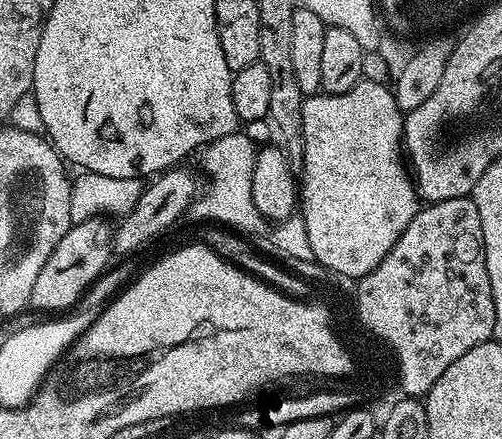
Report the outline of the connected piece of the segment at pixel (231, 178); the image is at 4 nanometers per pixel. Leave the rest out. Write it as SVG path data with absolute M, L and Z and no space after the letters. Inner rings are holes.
M241 130L233 131L231 135L220 137L202 148L200 158L210 184L207 187L205 184L200 197L195 198L192 211L202 219L215 219L215 224L253 237L265 233L268 220L260 213L260 209L256 209L256 201L252 201L252 169L256 165L259 148L254 147L253 141L242 134Z

